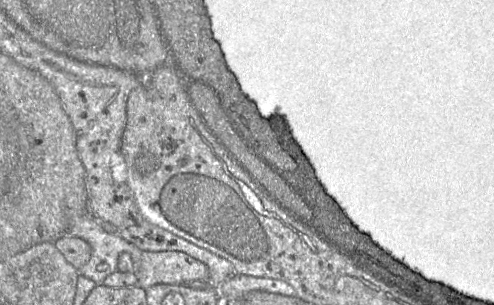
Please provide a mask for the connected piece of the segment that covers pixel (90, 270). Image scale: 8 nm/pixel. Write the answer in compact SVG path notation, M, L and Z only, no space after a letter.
M80 216L76 218L70 225L66 236L78 237L85 240L91 247L91 257L90 260L81 267L78 272L80 275L83 275L97 285L103 285L104 280L107 276L117 271L118 267L118 258L122 253L129 253L134 265L137 267L140 265L140 260L143 252L150 251L141 251L134 244L126 241L118 234L110 234L106 232L99 220L96 220L92 216Z

